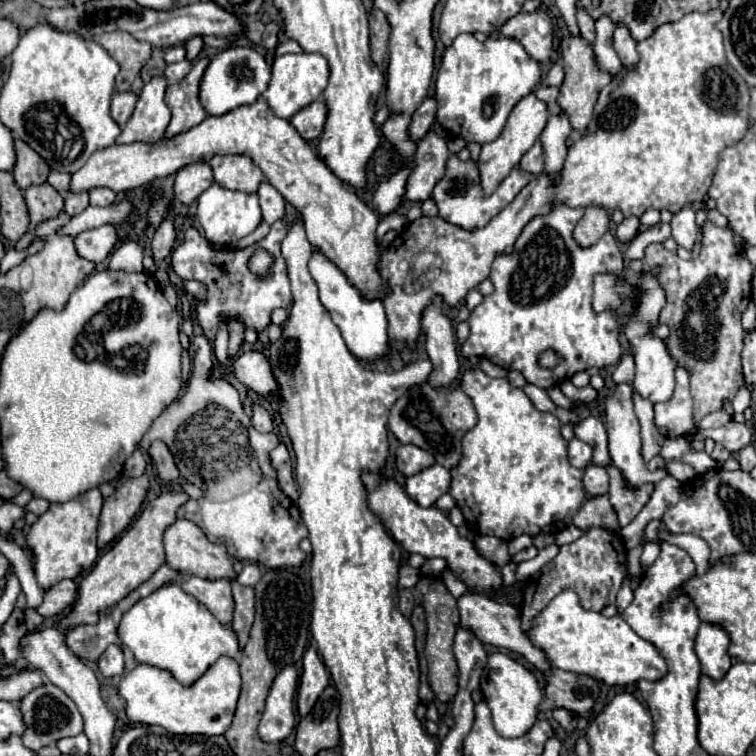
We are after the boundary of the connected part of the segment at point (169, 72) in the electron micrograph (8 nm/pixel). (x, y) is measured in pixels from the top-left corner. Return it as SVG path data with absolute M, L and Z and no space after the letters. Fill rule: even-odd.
M184 59L183 62L169 64L165 70L165 75L169 82L178 82L188 74L191 67L192 62Z

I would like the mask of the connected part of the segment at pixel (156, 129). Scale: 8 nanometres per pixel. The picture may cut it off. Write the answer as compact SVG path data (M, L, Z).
M152 77L136 103L130 121L124 125L118 143L138 143L138 141L158 141L170 123L170 109L164 103L166 77Z

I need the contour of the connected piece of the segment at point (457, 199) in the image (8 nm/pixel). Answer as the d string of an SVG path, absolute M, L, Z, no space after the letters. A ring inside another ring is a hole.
M456 155L448 157L446 163L446 173L444 177L436 183L434 191L432 191L432 199L438 207L438 217L442 217L444 221L458 225L462 229L482 229L488 225L488 221L492 217L496 217L518 193L522 187L528 185L528 181L532 179L530 173L522 171L522 169L512 169L512 173L498 185L498 189L494 191L494 195L484 197L482 195L482 185L480 185L480 169L478 169L478 161L468 159L468 161L460 161Z

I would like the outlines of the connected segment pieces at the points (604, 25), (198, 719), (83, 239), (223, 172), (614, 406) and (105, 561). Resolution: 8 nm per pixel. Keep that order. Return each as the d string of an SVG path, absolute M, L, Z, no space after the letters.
M600 17L596 21L596 43L594 43L594 59L600 67L600 71L610 73L616 77L622 71L622 63L612 47L612 33L614 33L614 23L610 17Z
M220 657L210 669L192 685L182 685L166 669L154 665L138 665L128 671L118 683L118 695L126 701L126 715L132 723L158 725L174 735L224 735L230 727L238 693L240 693L240 665L232 657Z
M102 225L96 229L82 231L76 237L76 249L80 257L86 257L94 263L102 263L108 259L108 255L114 251L114 245L118 243L118 233L116 227L112 225Z
M218 155L212 157L210 167L214 171L216 183L226 189L238 189L244 193L256 193L260 183L266 181L258 165L246 155Z
M614 385L614 389L606 397L606 431L610 441L610 459L614 467L618 467L626 479L626 485L638 489L646 483L658 483L666 477L664 471L650 471L640 455L640 423L632 405L632 387L630 385Z
M178 491L178 493L162 493L152 503L148 503L142 515L120 535L118 541L112 543L112 547L94 563L94 567L80 581L78 599L74 607L68 611L68 615L60 621L60 625L62 627L74 627L80 623L94 625L94 621L98 621L100 611L112 607L114 603L120 603L138 585L148 581L154 575L154 571L166 563L166 553L162 545L164 531L176 521L176 511L188 499L190 497L184 491Z

